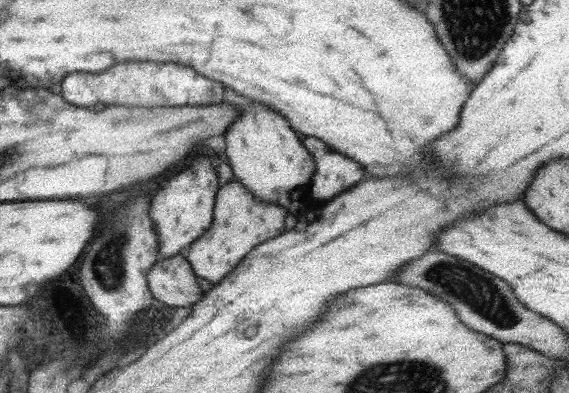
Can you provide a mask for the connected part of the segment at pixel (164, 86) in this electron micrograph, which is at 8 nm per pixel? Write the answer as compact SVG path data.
M117 63L99 75L73 73L61 81L61 95L75 107L95 103L123 107L212 106L223 99L223 85L179 63Z

